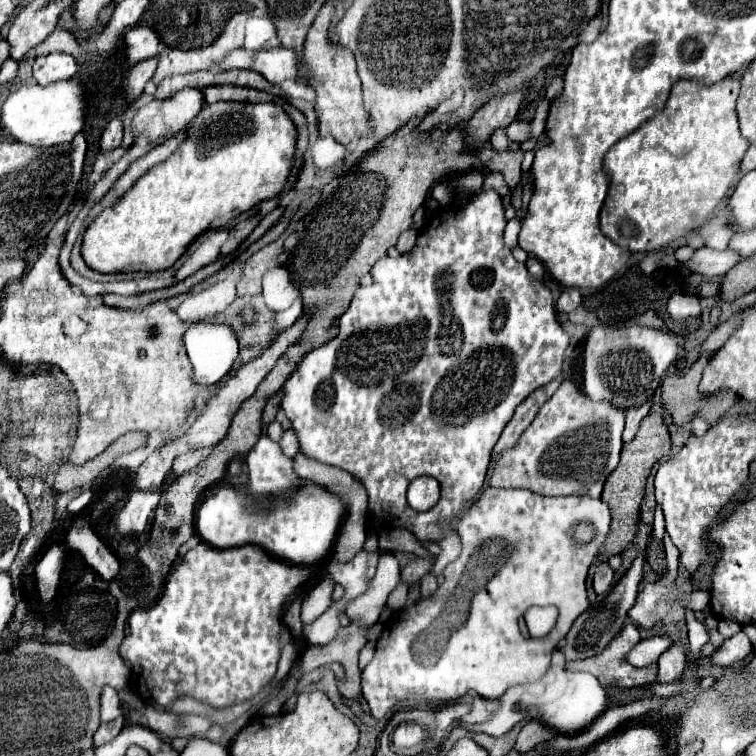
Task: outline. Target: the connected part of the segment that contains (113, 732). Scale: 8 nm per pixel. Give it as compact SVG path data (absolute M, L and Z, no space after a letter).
M121 714L119 718L115 718L113 722L107 722L107 724L101 722L101 726L97 728L97 732L95 732L95 736L93 736L93 740L95 740L95 748L101 746L101 744L111 742L111 740L121 732L123 724L125 724L125 716L123 716L123 714Z

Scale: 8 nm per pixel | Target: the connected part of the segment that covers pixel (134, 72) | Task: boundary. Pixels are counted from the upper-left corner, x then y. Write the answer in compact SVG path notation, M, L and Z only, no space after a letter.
M153 56L127 70L127 82L123 82L123 92L127 92L127 98L135 100L143 92L145 84L151 80L151 76L157 70L157 64L159 64L159 56Z

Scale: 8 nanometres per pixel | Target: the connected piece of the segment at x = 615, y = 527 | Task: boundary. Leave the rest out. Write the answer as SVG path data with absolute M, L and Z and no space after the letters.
M657 412L647 414L641 422L637 436L623 446L621 462L615 468L615 474L611 474L611 478L607 478L607 486L603 488L603 494L601 494L601 500L609 506L613 520L611 520L611 530L605 538L605 544L599 550L599 562L605 562L611 554L621 554L627 548L627 544L633 540L633 536L637 534L639 504L645 494L645 480L647 480L653 464L659 458L667 456L669 452L671 452L671 438L669 438L665 418Z

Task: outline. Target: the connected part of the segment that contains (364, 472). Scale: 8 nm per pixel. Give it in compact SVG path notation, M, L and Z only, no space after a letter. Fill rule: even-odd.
M491 188L481 190L461 210L453 207L441 210L440 214L419 234L415 246L409 252L405 252L397 258L383 256L375 262L375 266L371 270L373 284L359 288L355 292L349 310L339 318L339 334L333 340L329 340L327 344L313 348L309 354L305 354L303 360L293 370L293 374L283 384L281 408L285 410L287 418L291 420L291 426L295 428L295 432L299 436L301 452L323 464L331 464L331 466L351 472L367 488L369 514L383 518L383 520L391 520L395 514L395 520L399 520L399 526L411 530L419 540L433 540L433 542L439 540L443 536L443 526L439 526L439 522L445 520L447 524L451 524L451 520L461 514L465 502L473 500L479 494L487 468L489 468L491 450L493 450L495 442L499 440L505 424L513 418L515 408L535 388L545 386L561 372L565 348L569 346L569 334L559 326L555 310L553 310L551 292L545 286L539 286L537 282L533 282L527 274L525 264L517 262L511 256L511 250L505 246L505 242L503 242L505 224L507 224L507 218L505 218L503 200ZM419 476L433 476L441 484L441 498L427 512L415 512L407 504L407 498L405 498L407 486Z

